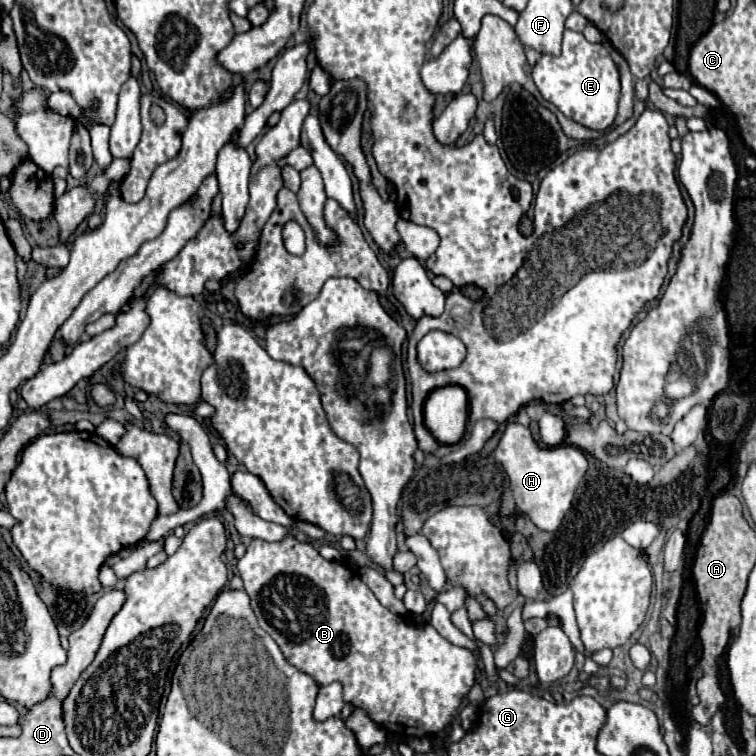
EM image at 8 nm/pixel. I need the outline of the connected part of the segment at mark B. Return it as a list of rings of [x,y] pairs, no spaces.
[[[286,536],[284,540],[280,542],[264,542],[264,540],[252,540],[246,554],[238,560],[238,572],[240,572],[240,578],[244,580],[244,590],[248,592],[250,596],[250,602],[252,602],[252,610],[256,612],[256,618],[258,618],[258,624],[276,640],[276,644],[282,648],[284,656],[288,658],[288,662],[292,666],[296,666],[298,670],[310,674],[320,686],[328,684],[328,682],[340,682],[344,686],[344,700],[354,704],[354,706],[360,706],[368,712],[368,716],[378,724],[382,726],[384,730],[400,730],[404,736],[428,736],[428,734],[438,734],[442,730],[446,730],[452,720],[456,718],[458,710],[460,710],[460,704],[462,704],[462,698],[466,698],[466,694],[470,692],[470,688],[474,686],[474,668],[476,668],[476,660],[472,656],[470,650],[462,648],[462,646],[456,646],[456,644],[450,644],[446,638],[442,638],[434,626],[430,624],[424,624],[424,626],[412,626],[408,624],[402,616],[398,614],[392,614],[386,606],[382,606],[378,602],[378,598],[372,594],[372,590],[360,580],[360,576],[356,572],[352,572],[346,564],[342,562],[330,562],[326,558],[322,558],[318,554],[318,550],[310,544],[310,542],[300,542],[296,540],[294,536]]]

